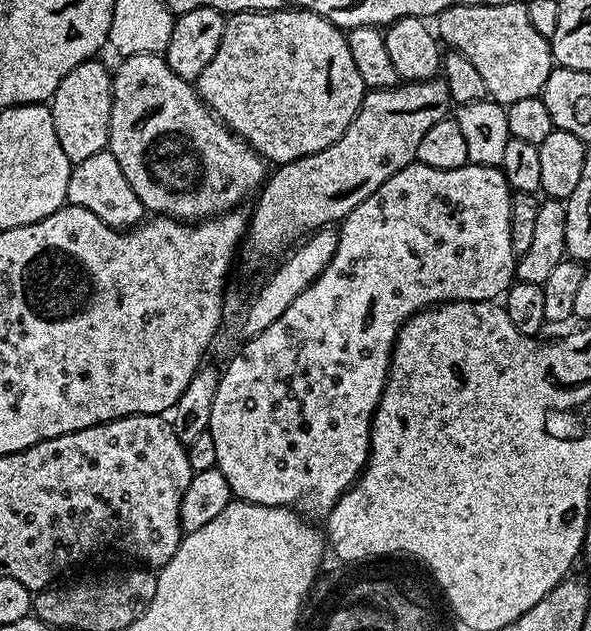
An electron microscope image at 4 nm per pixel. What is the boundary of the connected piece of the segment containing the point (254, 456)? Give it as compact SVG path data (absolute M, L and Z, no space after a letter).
M415 160L400 168L396 176L388 176L388 180L384 180L384 184L380 184L380 188L376 188L368 200L356 204L356 208L348 212L348 216L337 227L336 256L332 256L328 268L324 268L321 276L304 288L304 292L300 292L300 296L296 296L288 308L284 308L284 316L280 316L276 324L268 324L264 332L253 335L247 341L250 343L231 360L230 367L221 371L208 433L212 440L216 440L217 467L224 472L224 480L228 480L228 488L235 499L261 506L293 508L310 520L325 519L332 512L338 497L357 482L370 459L370 425L390 376L390 357L402 325L419 310L444 302L493 302L501 299L515 281L516 259L510 235L511 197L510 185L506 183L506 177L499 167L467 164L445 170L428 168L423 162Z

